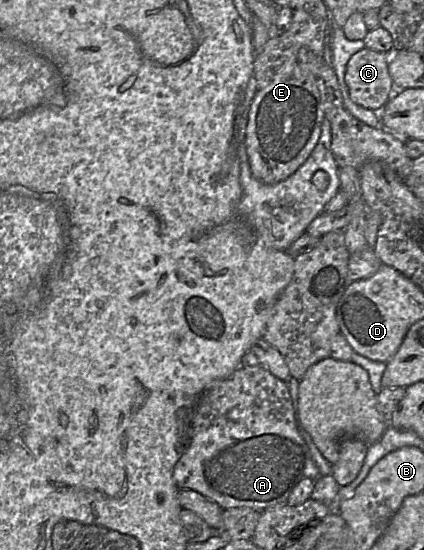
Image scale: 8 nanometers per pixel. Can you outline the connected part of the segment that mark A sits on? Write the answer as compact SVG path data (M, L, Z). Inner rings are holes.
M260 364L239 367L228 378L215 381L201 394L193 414L189 445L174 467L174 481L180 489L194 490L215 501L223 510L251 508L263 511L284 504L303 479L317 480L320 472L299 431L297 413L285 381Z

